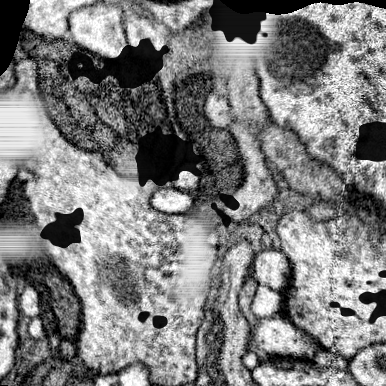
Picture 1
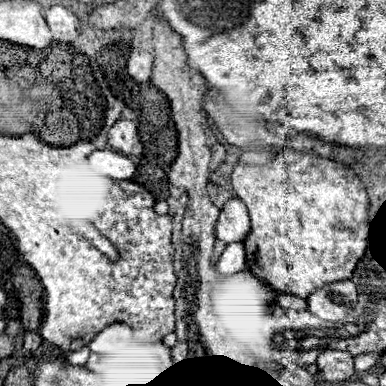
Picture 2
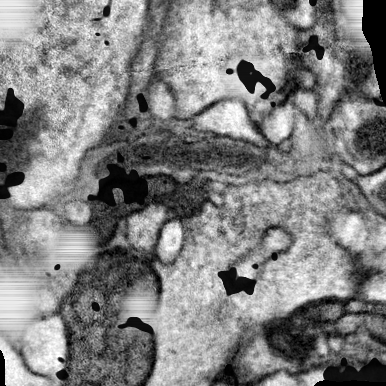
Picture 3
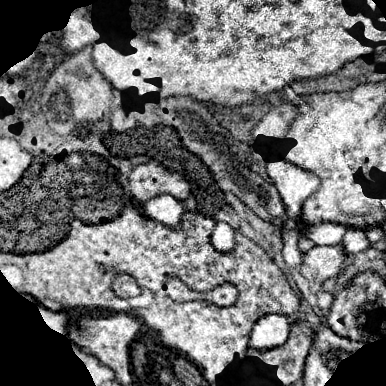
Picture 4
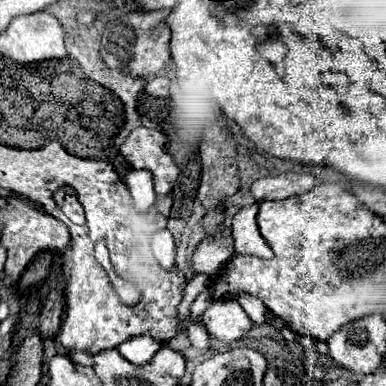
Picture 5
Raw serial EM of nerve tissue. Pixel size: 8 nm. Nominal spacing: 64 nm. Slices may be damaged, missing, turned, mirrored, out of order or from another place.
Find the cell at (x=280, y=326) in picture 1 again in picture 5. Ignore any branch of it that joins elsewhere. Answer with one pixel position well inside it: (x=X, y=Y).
(x=227, y=320)

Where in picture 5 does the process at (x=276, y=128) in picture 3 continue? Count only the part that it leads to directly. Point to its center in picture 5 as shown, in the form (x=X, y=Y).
(x=254, y=306)

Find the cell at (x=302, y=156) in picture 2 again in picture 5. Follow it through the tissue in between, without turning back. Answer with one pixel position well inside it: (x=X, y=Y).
(x=330, y=263)

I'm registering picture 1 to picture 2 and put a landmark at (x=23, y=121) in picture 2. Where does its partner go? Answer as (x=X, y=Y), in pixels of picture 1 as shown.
(x=91, y=134)

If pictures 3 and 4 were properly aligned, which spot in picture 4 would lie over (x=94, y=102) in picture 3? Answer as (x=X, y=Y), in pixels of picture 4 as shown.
(x=239, y=71)

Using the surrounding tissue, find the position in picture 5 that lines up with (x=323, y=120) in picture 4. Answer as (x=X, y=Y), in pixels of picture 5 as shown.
(x=316, y=212)

